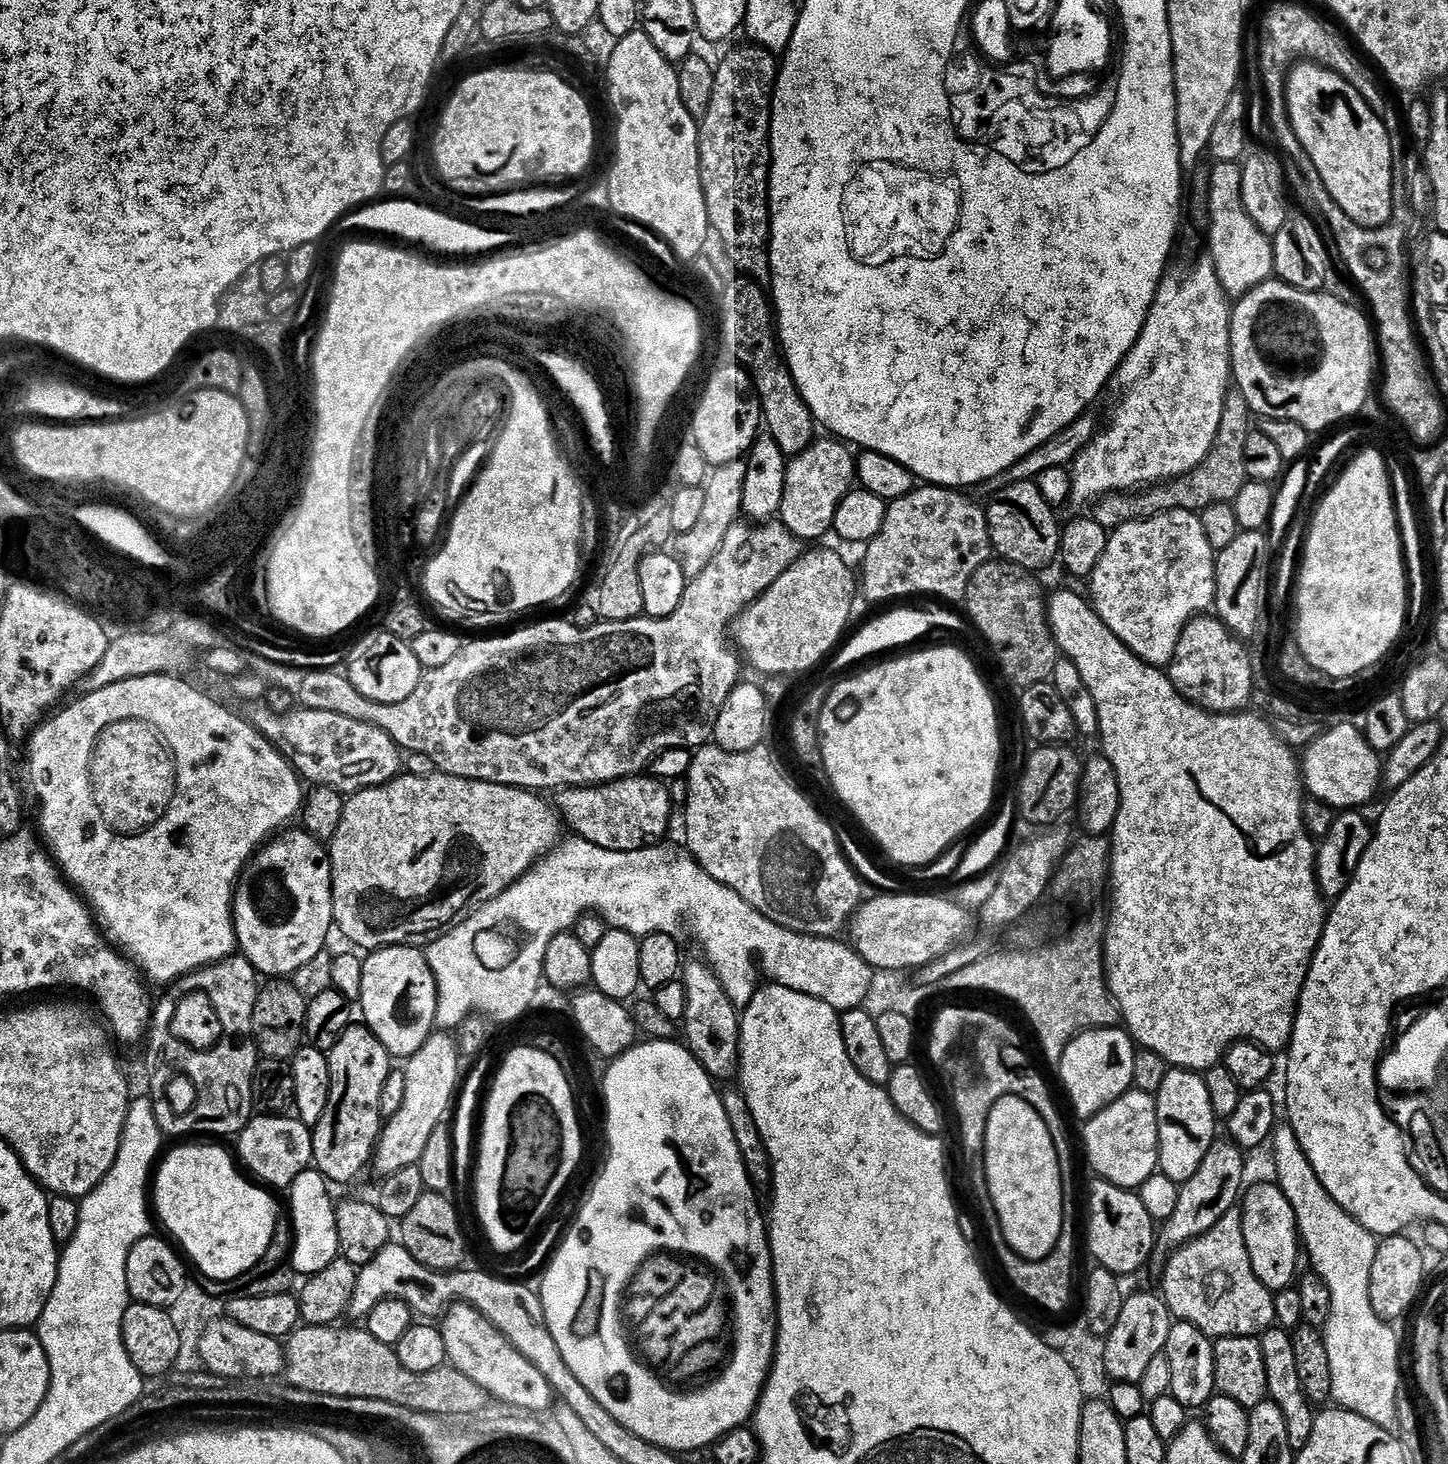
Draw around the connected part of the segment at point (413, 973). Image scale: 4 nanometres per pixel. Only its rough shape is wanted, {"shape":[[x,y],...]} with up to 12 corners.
{"shape":[[419,948],[364,960],[358,1007],[389,1056],[436,1028],[436,979]]}

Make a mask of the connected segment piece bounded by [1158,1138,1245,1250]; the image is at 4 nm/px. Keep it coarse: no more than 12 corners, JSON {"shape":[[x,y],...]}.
{"shape":[[1213,1142],[1198,1174],[1180,1185],[1161,1249],[1198,1239],[1237,1207],[1245,1153]]}

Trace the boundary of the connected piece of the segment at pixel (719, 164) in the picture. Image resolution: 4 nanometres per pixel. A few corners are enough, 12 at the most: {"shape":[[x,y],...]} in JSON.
{"shape":[[778,60],[715,65],[700,125],[709,229],[764,286]]}

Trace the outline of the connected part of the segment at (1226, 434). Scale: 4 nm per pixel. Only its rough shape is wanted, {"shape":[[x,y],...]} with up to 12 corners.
{"shape":[[1229,391],[1216,444],[1193,472],[1143,494],[1109,494],[1094,519],[1115,530],[1181,508],[1231,504],[1249,483],[1254,413]]}

